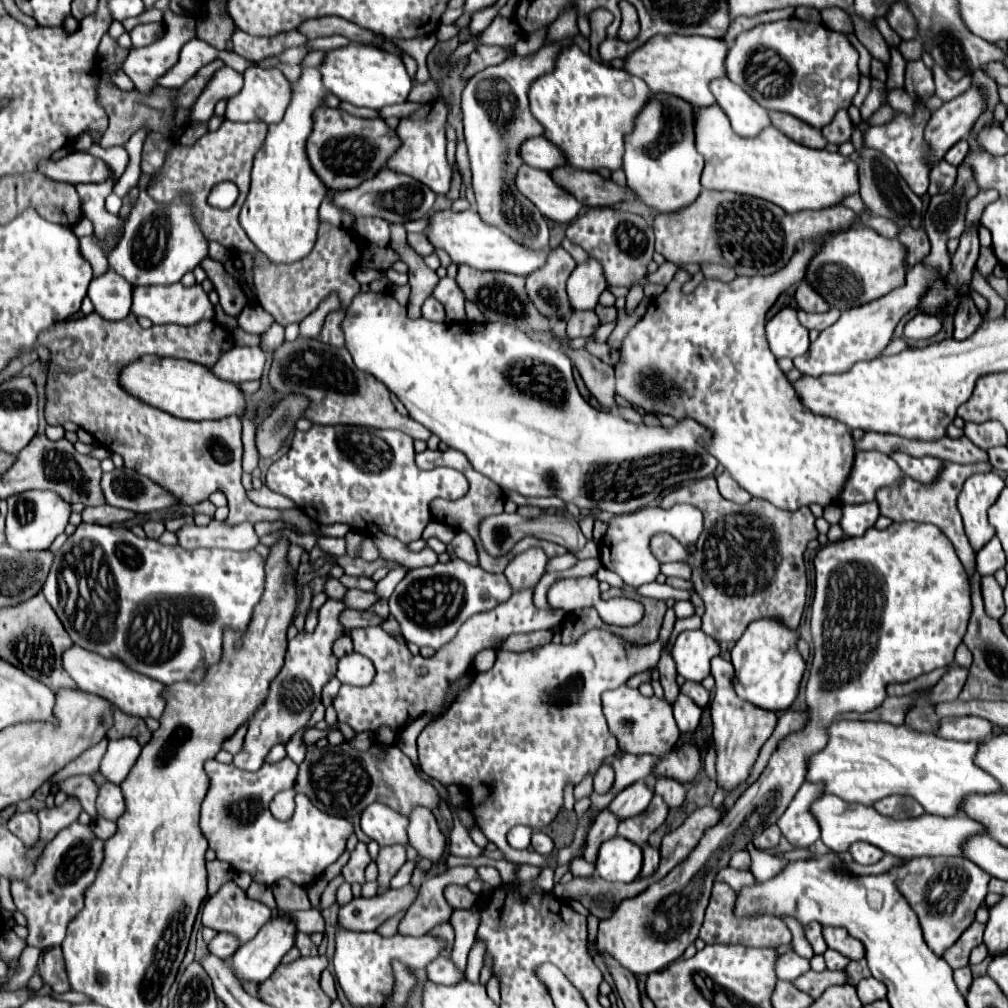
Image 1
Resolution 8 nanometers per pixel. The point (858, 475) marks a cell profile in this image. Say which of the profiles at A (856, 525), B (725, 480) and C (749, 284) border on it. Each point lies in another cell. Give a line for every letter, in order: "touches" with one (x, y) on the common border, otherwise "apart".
A: touches (857, 503)
B: apart
C: touches (848, 477)

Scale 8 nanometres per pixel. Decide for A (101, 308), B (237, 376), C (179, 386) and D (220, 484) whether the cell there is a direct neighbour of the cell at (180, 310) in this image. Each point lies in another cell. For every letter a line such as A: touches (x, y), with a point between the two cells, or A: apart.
A: touches (130, 297)
B: apart
C: apart
D: touches (176, 324)

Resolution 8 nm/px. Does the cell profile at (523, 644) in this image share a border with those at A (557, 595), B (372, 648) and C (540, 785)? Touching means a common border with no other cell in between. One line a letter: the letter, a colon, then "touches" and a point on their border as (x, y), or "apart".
A: apart
B: touches (529, 632)
C: touches (526, 650)

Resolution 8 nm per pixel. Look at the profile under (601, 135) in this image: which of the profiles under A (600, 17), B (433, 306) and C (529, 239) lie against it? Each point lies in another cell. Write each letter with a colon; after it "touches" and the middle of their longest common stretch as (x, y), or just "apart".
A: touches (594, 59)
B: apart
C: touches (548, 74)

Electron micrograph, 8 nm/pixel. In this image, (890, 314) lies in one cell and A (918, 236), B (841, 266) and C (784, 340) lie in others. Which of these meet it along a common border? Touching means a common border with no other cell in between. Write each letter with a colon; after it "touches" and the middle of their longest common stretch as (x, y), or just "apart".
A: touches (915, 264)
B: touches (880, 296)
C: touches (804, 352)

